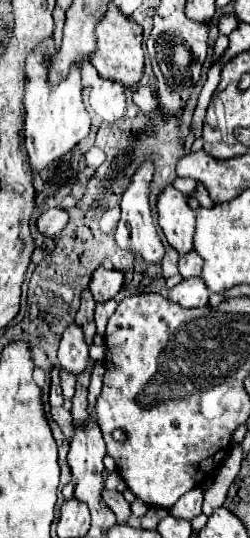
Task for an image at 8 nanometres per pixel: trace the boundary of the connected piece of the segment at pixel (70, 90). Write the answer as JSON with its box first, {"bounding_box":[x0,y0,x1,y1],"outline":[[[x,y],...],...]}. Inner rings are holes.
{"bounding_box":[25,42,91,176],"outline":[[[43,42],[27,58],[27,80],[29,82],[25,86],[25,148],[27,148],[27,154],[29,154],[33,176],[39,176],[39,172],[45,170],[53,160],[59,160],[61,156],[71,152],[75,148],[75,144],[85,140],[87,134],[89,134],[89,126],[91,126],[89,114],[87,114],[85,106],[81,102],[81,74],[79,74],[79,68],[73,68],[69,72],[69,76],[57,88],[51,90],[47,86],[47,70],[43,68],[43,54],[51,54],[51,50],[53,50],[53,42]]]}

